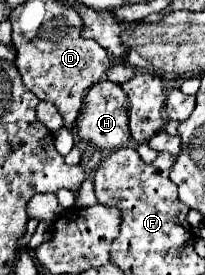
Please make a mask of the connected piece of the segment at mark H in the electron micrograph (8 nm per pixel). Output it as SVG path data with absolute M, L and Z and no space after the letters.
M102 80L94 84L86 94L86 104L80 118L76 120L76 130L80 140L88 140L94 146L126 146L130 140L128 130L128 100L118 84Z

